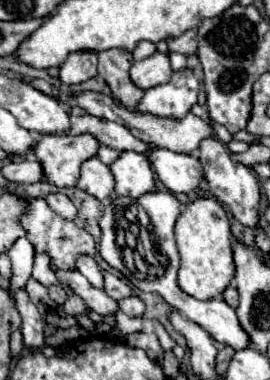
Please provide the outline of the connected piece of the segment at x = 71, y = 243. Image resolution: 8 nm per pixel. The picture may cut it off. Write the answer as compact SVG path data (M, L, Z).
M32 199L30 201L30 211L26 215L22 215L22 227L28 231L28 239L30 243L38 249L38 251L46 251L52 257L52 263L58 269L74 269L76 265L76 257L80 253L88 253L94 255L94 239L88 231L84 231L82 227L78 227L74 221L66 221L60 215L56 215L44 199Z

